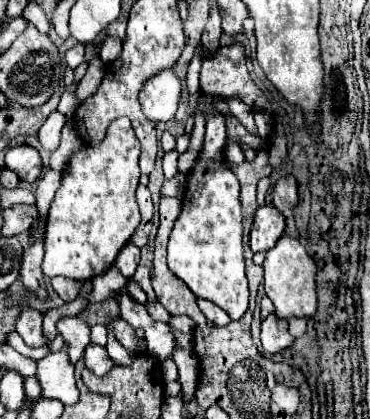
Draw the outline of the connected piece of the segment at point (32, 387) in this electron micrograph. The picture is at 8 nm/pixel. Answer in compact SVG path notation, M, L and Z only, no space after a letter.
M29 377L29 379L25 379L25 393L27 393L27 397L33 399L33 401L41 399L41 385L39 385L37 377Z

